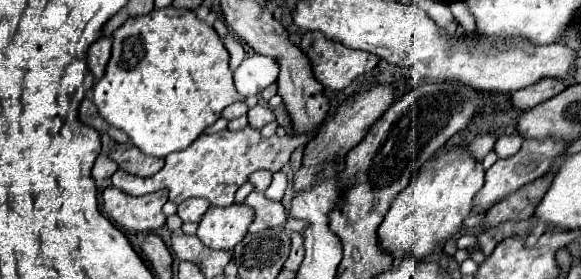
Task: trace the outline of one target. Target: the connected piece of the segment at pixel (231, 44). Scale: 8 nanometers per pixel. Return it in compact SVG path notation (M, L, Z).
M228 34L223 39L223 43L230 54L230 69L232 71L235 71L246 55L245 50L240 41L232 34Z

